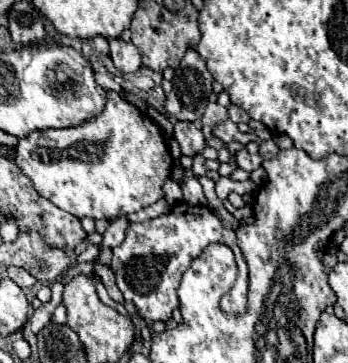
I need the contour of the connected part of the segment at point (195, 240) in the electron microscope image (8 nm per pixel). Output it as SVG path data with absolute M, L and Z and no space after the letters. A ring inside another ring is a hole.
M179 202L171 208L171 212L147 220L143 224L131 224L125 234L125 242L113 250L113 260L111 260L111 270L115 272L117 286L123 292L123 298L127 302L135 304L137 314L147 322L163 320L167 322L171 318L171 312L179 306L177 298L177 286L181 276L185 274L187 266L197 258L211 242L221 242L227 244L237 260L239 276L233 284L233 288L223 294L221 298L221 308L231 314L243 314L247 308L247 264L243 262L241 250L235 242L235 232L227 230L217 214L205 206L189 206L185 202Z

